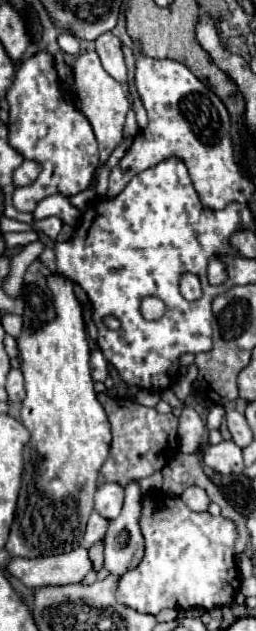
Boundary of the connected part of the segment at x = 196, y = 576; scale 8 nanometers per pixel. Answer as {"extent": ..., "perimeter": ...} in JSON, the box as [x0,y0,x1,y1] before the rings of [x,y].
{"extent":[116,493,240,615],"perimeter":[[[148,493],[142,497],[142,535],[146,541],[144,559],[136,569],[130,569],[122,575],[118,583],[116,597],[120,603],[140,611],[156,615],[162,609],[192,609],[200,607],[206,611],[230,605],[240,589],[240,575],[234,561],[234,541],[238,537],[234,521],[218,515],[210,515],[208,511],[196,513],[188,509],[188,505],[180,497],[164,497]]]}

